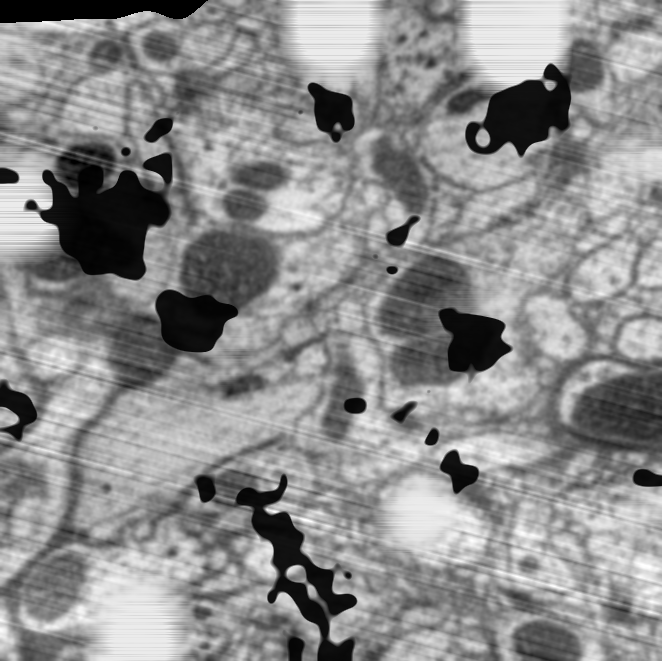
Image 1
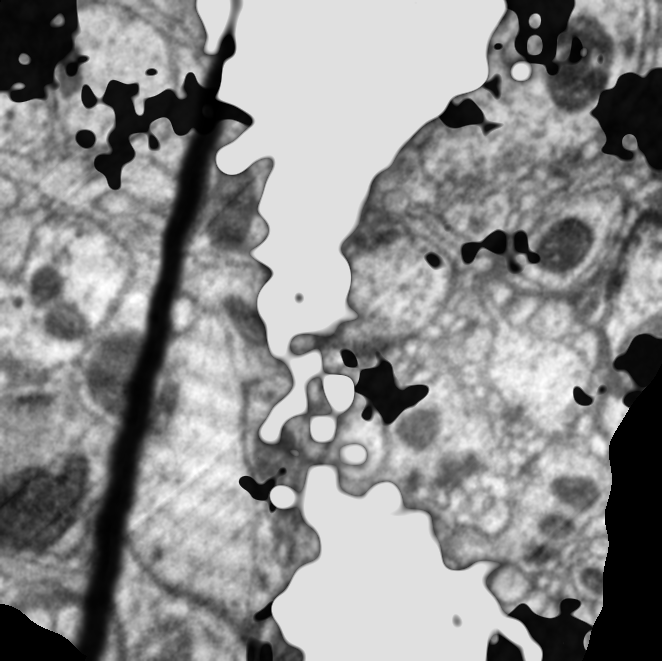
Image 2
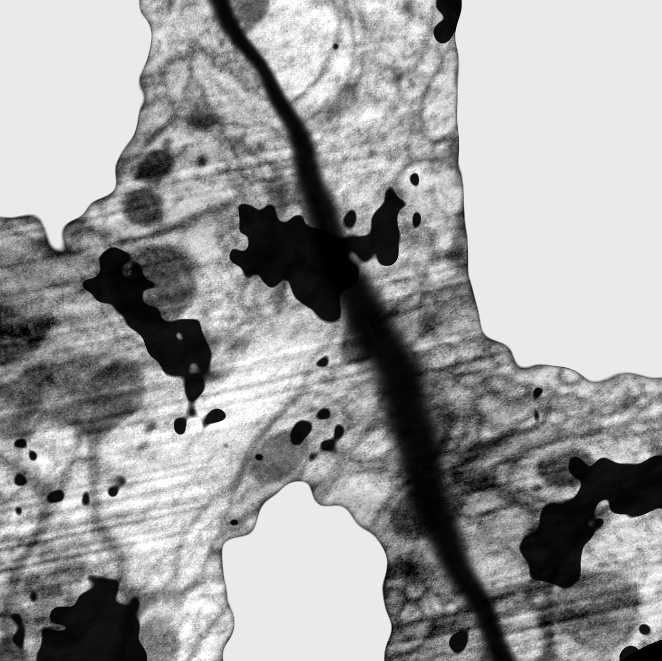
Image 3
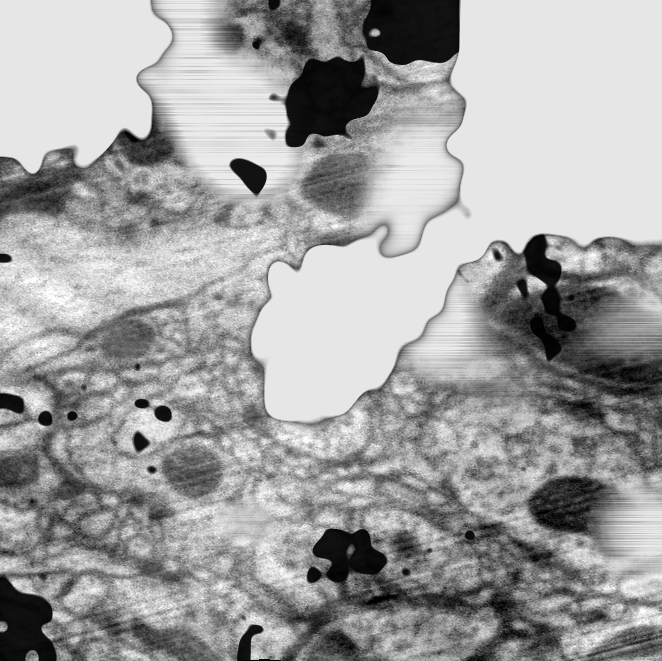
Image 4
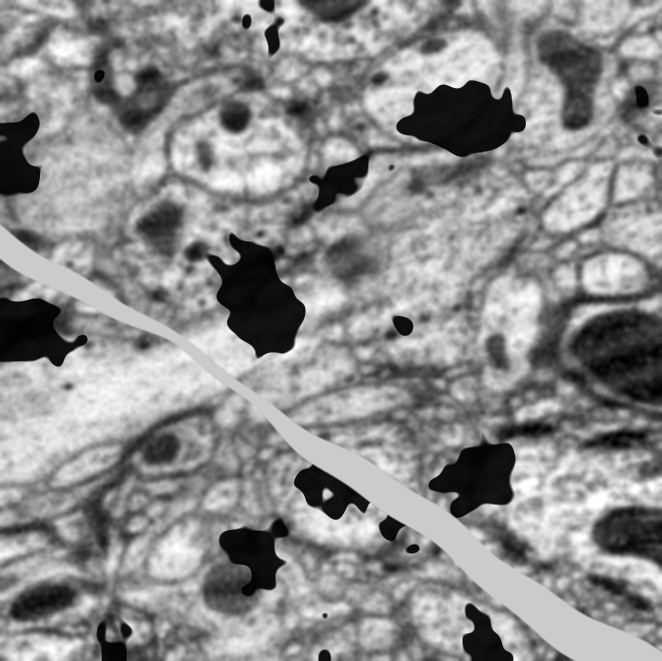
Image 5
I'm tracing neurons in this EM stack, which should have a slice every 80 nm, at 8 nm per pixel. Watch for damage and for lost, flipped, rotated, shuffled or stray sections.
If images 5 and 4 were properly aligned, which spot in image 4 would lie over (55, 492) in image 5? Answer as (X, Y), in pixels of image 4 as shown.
(20, 369)

